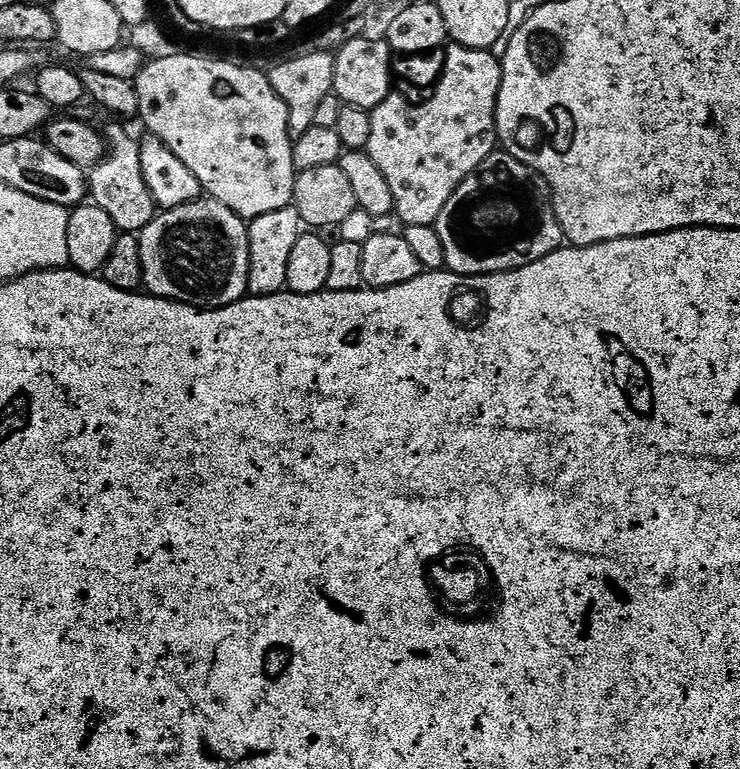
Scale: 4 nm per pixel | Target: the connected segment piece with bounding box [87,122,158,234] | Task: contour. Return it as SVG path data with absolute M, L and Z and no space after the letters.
M112 122L112 125L110 125L108 128L108 132L106 131L106 155L104 159L101 160L95 168L91 169L91 171L87 173L88 191L90 193L91 203L102 206L102 210L106 210L106 214L110 214L110 218L112 219L112 221L114 221L114 226L116 227L116 229L118 229L120 232L134 232L139 234L143 232L146 226L150 226L150 222L158 214L158 209L156 203L154 202L154 198L150 198L150 190L146 190L146 178L142 178L142 161L140 161L138 158L138 146L140 145L140 141L135 135L133 137L127 136L127 134L124 133L123 130L120 129L119 126L116 124L119 123Z

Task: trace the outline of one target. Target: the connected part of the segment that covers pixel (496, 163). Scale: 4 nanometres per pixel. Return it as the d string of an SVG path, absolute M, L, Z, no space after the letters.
M503 150L493 152L483 170L460 183L434 227L442 238L442 250L446 250L445 269L473 278L530 266L565 243L547 182Z

